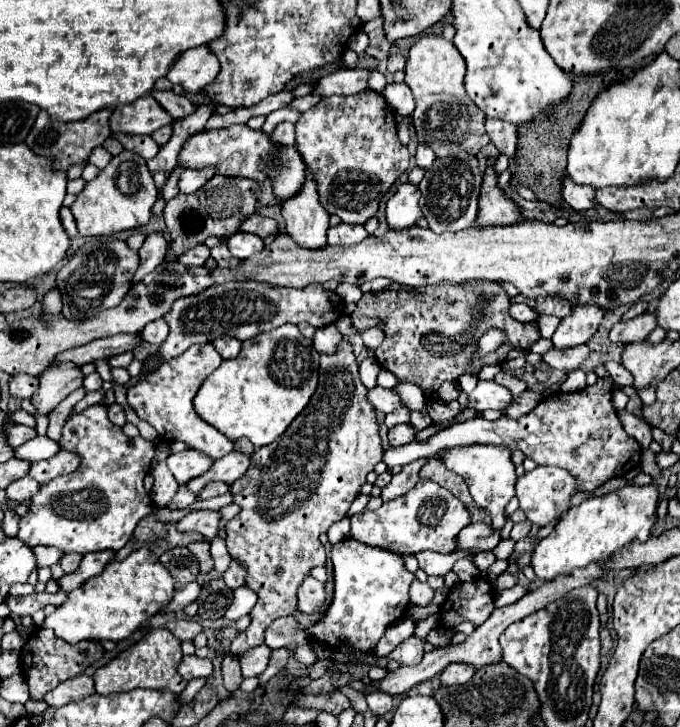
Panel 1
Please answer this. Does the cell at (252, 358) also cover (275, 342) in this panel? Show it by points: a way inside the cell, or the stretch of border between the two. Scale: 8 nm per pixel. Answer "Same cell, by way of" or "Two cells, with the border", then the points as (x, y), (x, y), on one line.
Same cell, by way of (263, 350)

